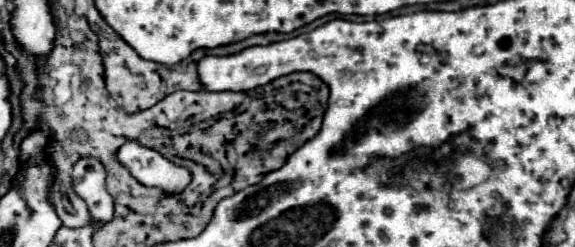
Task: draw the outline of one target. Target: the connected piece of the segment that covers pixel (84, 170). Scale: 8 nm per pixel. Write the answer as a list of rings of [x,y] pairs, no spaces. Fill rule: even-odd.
[[[84,157],[74,165],[72,185],[76,193],[86,201],[92,221],[102,225],[112,219],[112,197],[106,193],[106,169],[98,159]]]

